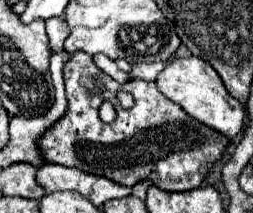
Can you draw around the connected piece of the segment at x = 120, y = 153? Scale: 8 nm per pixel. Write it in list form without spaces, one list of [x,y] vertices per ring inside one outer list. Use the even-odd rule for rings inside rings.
[[[85,52],[71,54],[63,66],[63,76],[69,106],[61,120],[57,120],[57,124],[53,124],[37,140],[43,160],[49,164],[79,168],[83,172],[105,176],[121,186],[135,186],[141,180],[151,180],[161,190],[185,192],[201,186],[209,168],[221,158],[225,146],[229,144],[225,136],[197,124],[197,120],[165,98],[157,90],[155,82],[129,80],[126,88],[135,98],[135,104],[129,110],[121,108],[117,92],[123,90],[123,84],[105,76],[105,72],[95,66],[93,56],[85,56]],[[95,88],[101,88],[103,92],[93,94]],[[105,100],[109,100],[117,110],[113,124],[103,124],[99,120],[97,112]],[[131,138],[133,144],[115,144],[129,142]]]

